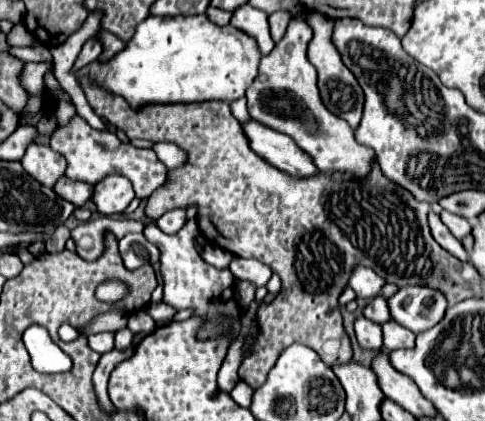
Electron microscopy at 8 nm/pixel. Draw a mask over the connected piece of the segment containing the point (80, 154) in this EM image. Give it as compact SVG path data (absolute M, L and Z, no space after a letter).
M73 115L67 125L57 125L57 129L51 133L51 149L65 157L65 175L69 179L93 185L103 177L117 173L131 181L135 195L139 199L149 197L167 177L167 167L157 159L157 155L151 149L137 149L131 143L121 143L119 137L111 131L95 131L79 115Z

